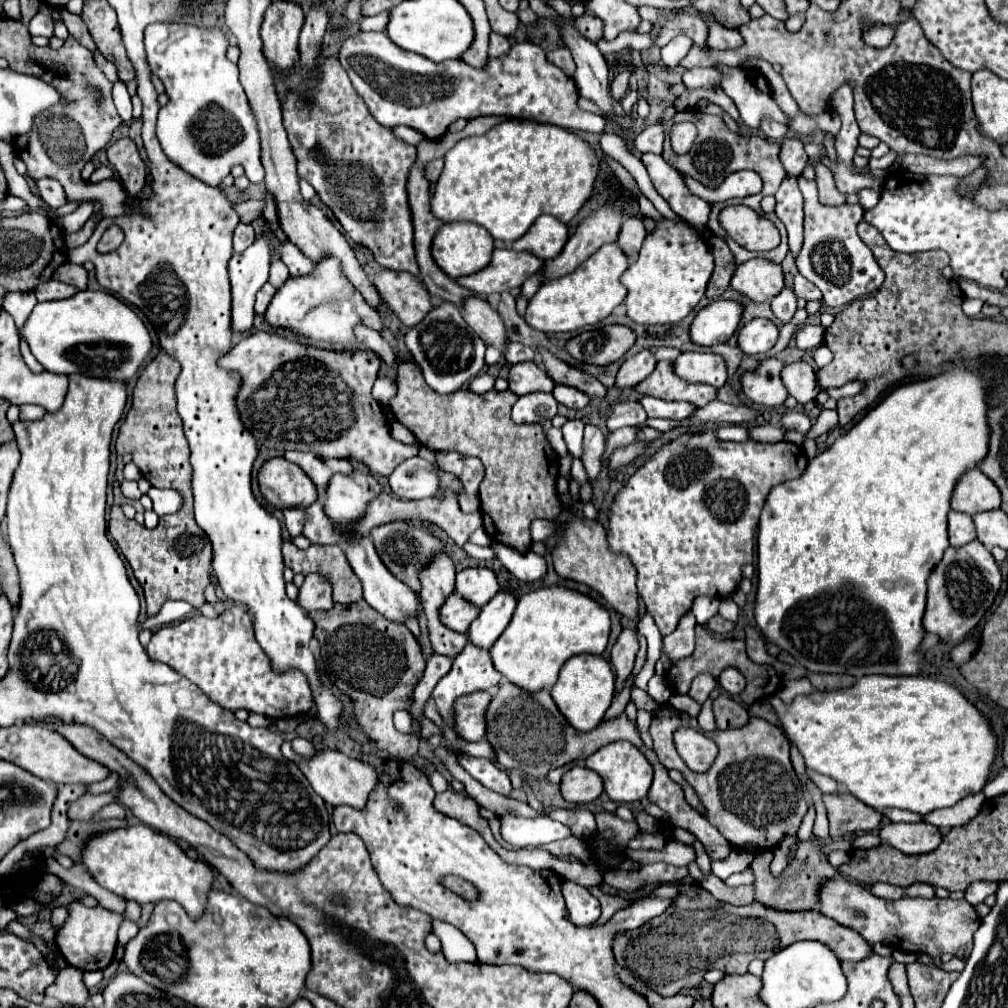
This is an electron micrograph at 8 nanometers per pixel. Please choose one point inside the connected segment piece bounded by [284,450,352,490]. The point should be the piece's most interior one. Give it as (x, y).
(320, 470)

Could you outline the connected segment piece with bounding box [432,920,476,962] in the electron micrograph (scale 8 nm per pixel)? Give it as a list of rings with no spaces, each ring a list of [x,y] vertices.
[[[432,920],[432,932],[440,938],[448,962],[476,962],[476,950],[472,942],[462,936],[454,926]]]

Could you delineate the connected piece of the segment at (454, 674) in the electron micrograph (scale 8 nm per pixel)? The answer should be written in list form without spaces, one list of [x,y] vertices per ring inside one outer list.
[[[468,642],[458,654],[458,660],[454,660],[452,670],[436,684],[432,698],[436,700],[442,718],[452,726],[454,700],[458,696],[472,694],[478,690],[490,690],[492,686],[498,686],[500,680],[502,676],[492,666],[490,650]]]

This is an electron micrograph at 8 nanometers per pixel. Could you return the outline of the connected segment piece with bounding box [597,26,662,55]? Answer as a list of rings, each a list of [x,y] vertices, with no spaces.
[[[653,26],[651,31],[647,34],[624,31],[612,41],[608,42],[604,39],[599,40],[597,46],[603,55],[619,52],[626,48],[632,48],[632,50],[644,50],[644,48],[650,48],[650,46],[654,44],[654,40],[661,29],[662,26]]]

